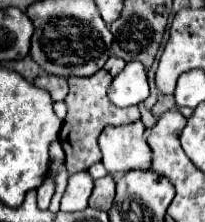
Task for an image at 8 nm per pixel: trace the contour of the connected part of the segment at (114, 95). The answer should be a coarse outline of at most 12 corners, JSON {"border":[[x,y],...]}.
{"border":[[131,61],[109,85],[117,107],[139,105],[149,97],[147,71]]}

